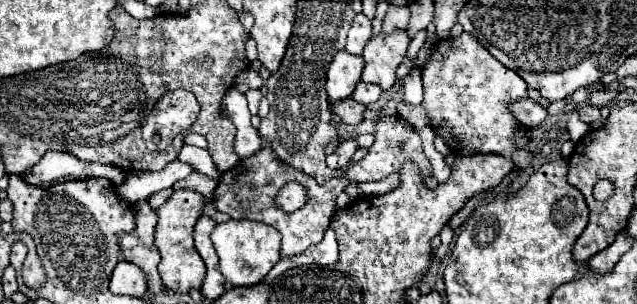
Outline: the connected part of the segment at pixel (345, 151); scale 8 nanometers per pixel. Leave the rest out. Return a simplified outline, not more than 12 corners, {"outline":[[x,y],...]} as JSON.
{"outline":[[343,140],[327,156],[327,166],[345,168],[357,142]]}

